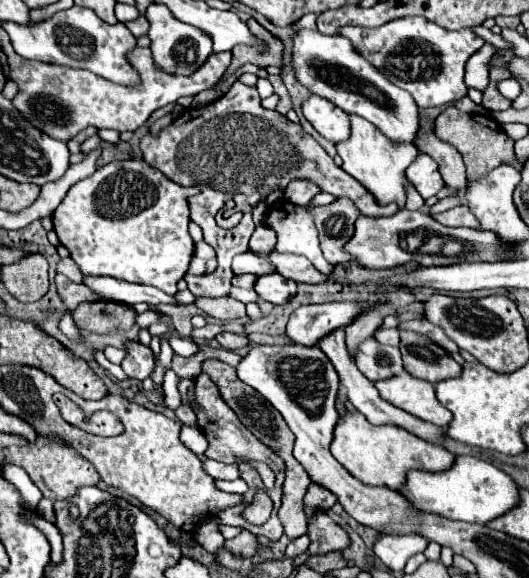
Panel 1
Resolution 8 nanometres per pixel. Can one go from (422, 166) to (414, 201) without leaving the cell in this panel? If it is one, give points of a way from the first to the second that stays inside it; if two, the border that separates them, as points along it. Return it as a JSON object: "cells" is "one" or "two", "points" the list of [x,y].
{"cells":"two","points":[[408,181],[411,181],[415,185],[417,192],[425,200]]}

